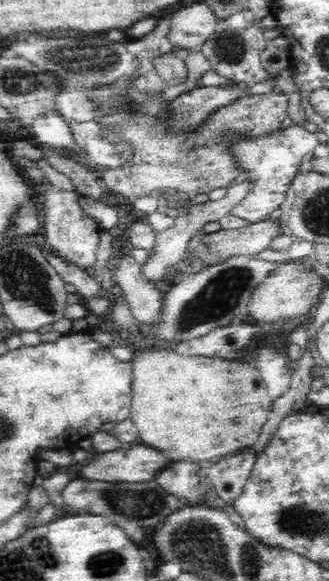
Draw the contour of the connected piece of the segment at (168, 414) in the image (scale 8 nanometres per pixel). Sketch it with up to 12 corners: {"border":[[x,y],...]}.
{"border":[[144,348],[132,357],[140,439],[213,461],[272,411],[250,363]]}

